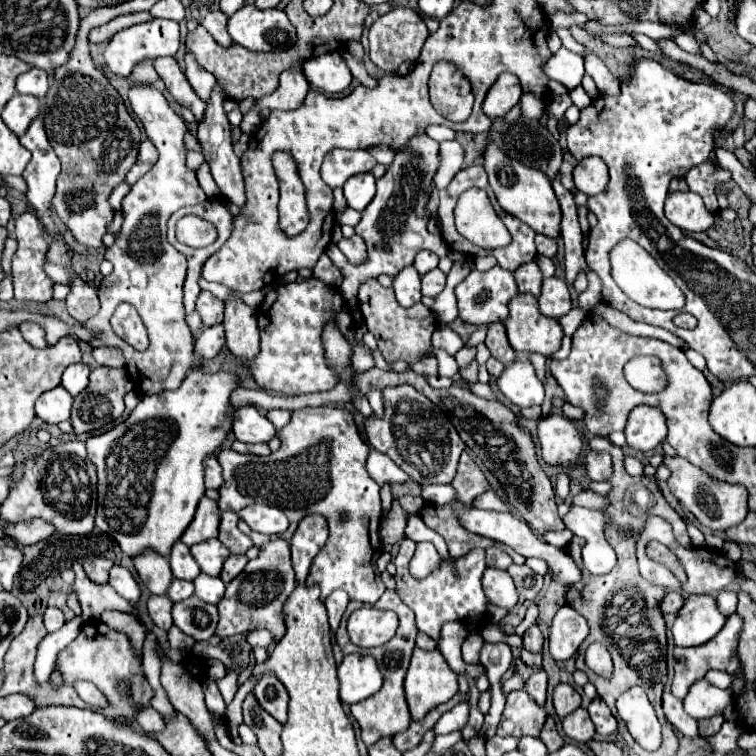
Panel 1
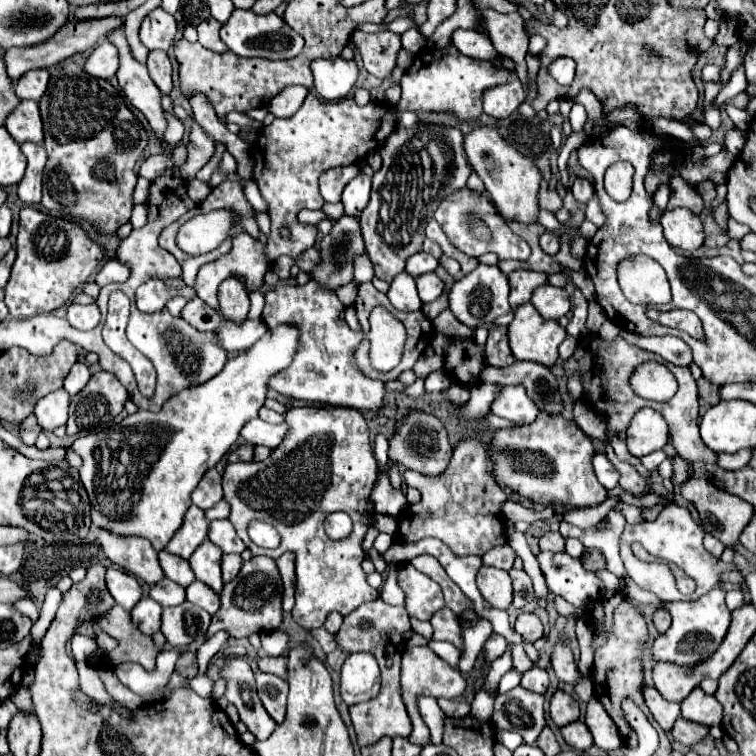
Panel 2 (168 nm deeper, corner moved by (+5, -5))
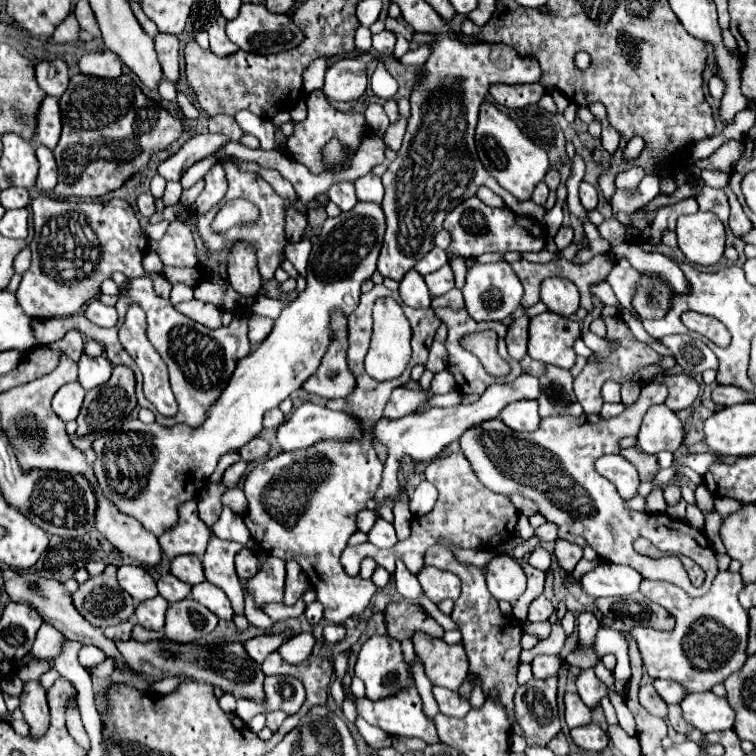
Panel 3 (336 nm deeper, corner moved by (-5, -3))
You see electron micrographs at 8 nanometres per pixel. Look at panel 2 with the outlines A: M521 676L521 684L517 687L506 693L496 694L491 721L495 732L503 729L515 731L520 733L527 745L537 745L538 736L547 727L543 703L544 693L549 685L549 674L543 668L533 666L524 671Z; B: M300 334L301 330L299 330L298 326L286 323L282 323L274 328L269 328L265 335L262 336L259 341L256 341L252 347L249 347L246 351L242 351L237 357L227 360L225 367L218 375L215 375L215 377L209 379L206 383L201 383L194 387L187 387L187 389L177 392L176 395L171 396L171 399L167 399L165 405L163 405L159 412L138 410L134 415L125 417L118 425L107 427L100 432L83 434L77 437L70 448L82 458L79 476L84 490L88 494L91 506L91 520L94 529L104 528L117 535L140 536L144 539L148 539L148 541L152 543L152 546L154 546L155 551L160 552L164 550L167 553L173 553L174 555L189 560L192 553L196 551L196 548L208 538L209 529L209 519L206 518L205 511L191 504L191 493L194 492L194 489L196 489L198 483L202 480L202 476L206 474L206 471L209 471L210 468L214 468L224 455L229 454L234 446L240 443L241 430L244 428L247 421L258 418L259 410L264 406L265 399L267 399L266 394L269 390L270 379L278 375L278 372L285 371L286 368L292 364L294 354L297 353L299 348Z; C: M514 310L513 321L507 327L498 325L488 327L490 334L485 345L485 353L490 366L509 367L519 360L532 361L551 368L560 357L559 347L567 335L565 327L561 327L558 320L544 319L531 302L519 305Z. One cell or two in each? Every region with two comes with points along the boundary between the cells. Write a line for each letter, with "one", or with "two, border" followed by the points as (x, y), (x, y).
A: two, border (521, 683), (527, 689), (543, 694)
B: two, border (191, 504), (185, 510), (180, 526), (163, 546), (164, 549)
C: two, border (507, 327), (508, 344), (511, 353), (516, 359)

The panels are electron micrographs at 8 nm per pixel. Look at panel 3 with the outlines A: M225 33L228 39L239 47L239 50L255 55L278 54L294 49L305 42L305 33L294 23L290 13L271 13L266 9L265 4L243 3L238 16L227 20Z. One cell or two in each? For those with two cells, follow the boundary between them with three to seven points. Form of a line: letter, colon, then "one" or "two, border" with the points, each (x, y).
A: one

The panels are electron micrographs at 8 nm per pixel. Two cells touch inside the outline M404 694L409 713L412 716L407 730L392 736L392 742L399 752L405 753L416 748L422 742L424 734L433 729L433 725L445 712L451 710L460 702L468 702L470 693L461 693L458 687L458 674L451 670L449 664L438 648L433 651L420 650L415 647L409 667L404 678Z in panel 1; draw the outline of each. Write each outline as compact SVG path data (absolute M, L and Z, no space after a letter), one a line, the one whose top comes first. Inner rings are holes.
M415 647L404 678L404 694L412 720L421 720L432 708L449 702L457 691L459 691L458 674L451 670L438 648L427 651Z
M457 691L457 694L455 694L449 702L444 702L443 704L439 704L437 707L432 708L432 710L430 710L430 712L428 712L421 720L412 720L407 730L392 736L392 742L395 745L395 748L402 753L416 748L416 746L422 742L424 734L433 729L433 725L437 723L437 720L439 720L445 712L451 710L454 706L460 704L460 702L468 702L469 698L469 692L461 693L460 691Z

